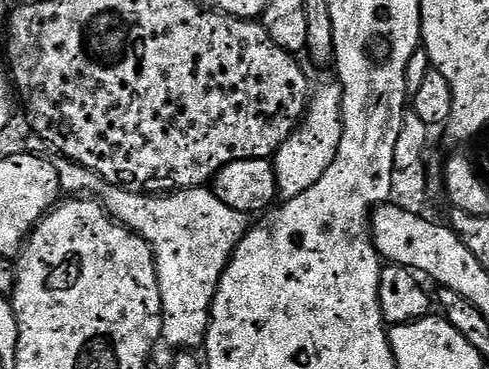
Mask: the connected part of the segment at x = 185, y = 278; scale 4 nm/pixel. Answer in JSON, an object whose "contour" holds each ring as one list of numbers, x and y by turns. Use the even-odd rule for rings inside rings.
{"contour":[[65,156,52,157,55,170,59,174,61,191,65,194,81,194,86,188,86,193,96,194,105,209,113,219,130,228,132,232,149,243,157,259,157,277,163,310,161,311,161,340,169,343,173,350,197,350,205,343,205,335,209,329,209,308,217,293,221,281,233,252,239,246,245,233,251,227,251,220,246,213,231,210,227,202,219,202,219,198,208,187,183,188,168,194,146,194,143,192,129,192,126,188,116,184,107,184,101,177,96,176,81,164,68,160]]}

